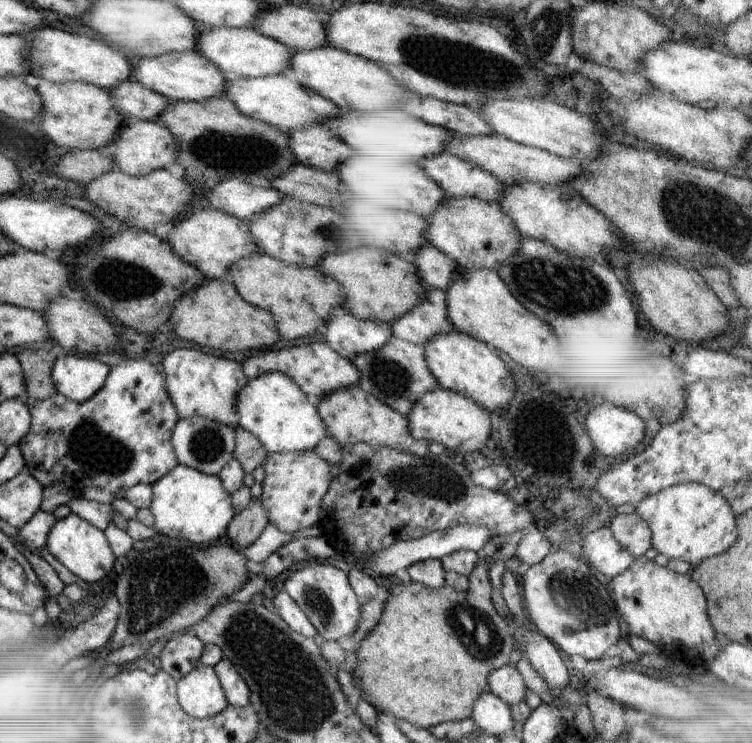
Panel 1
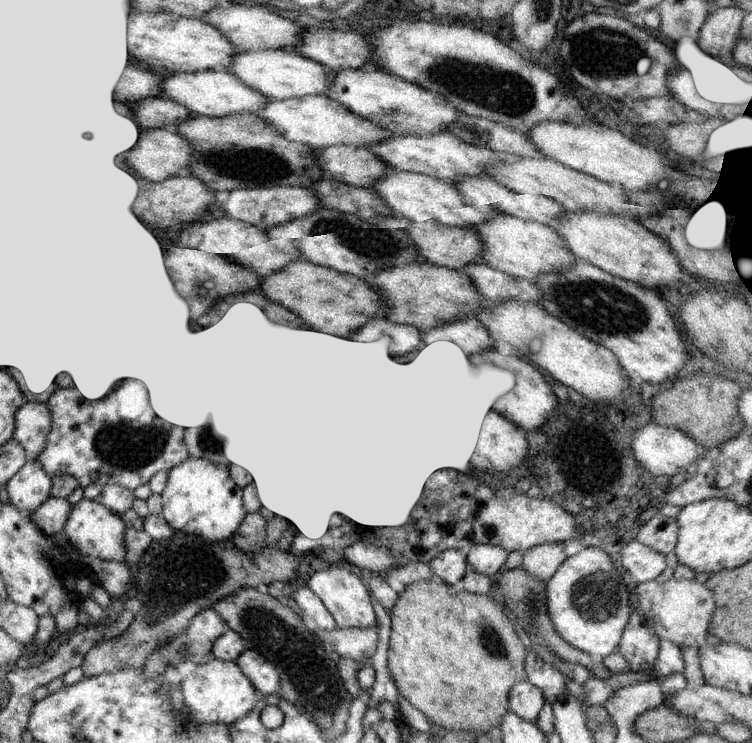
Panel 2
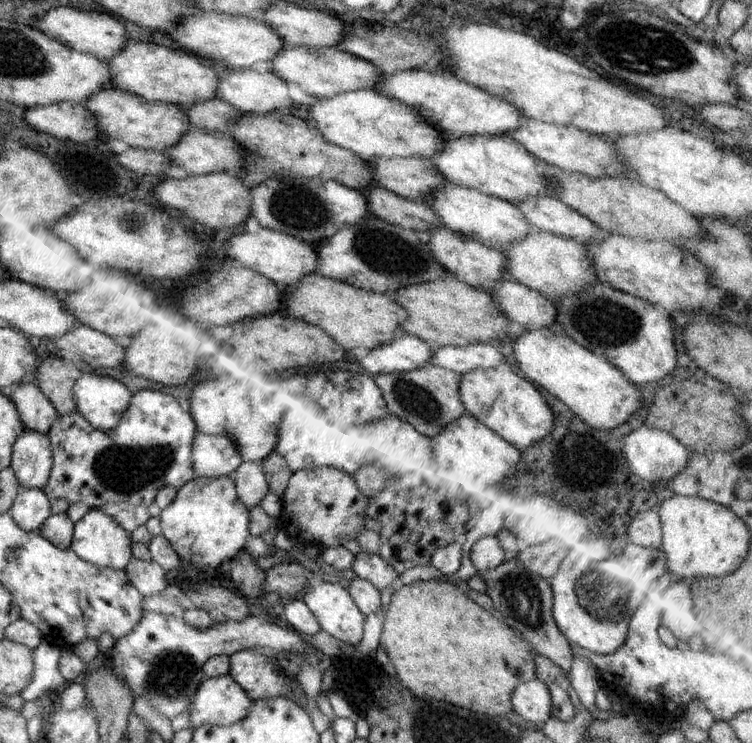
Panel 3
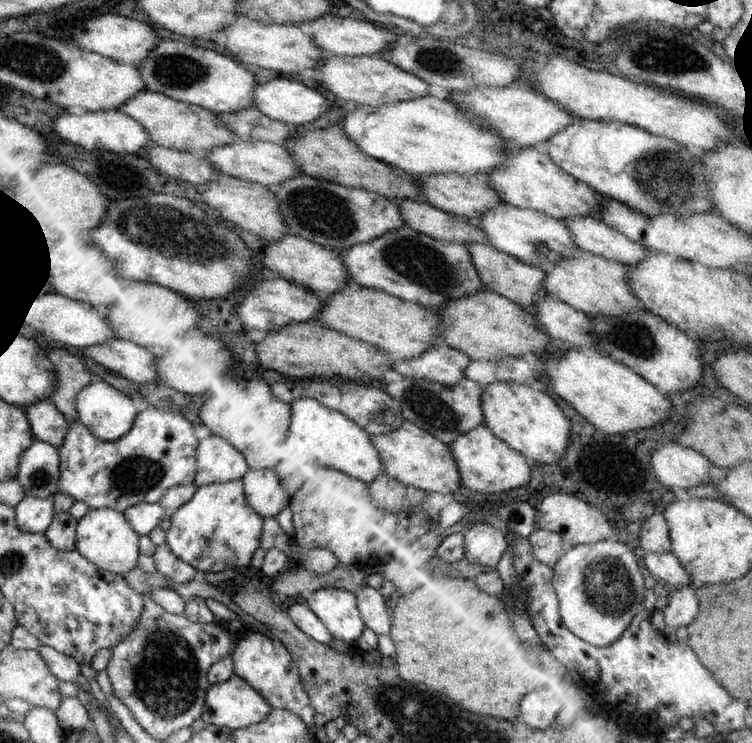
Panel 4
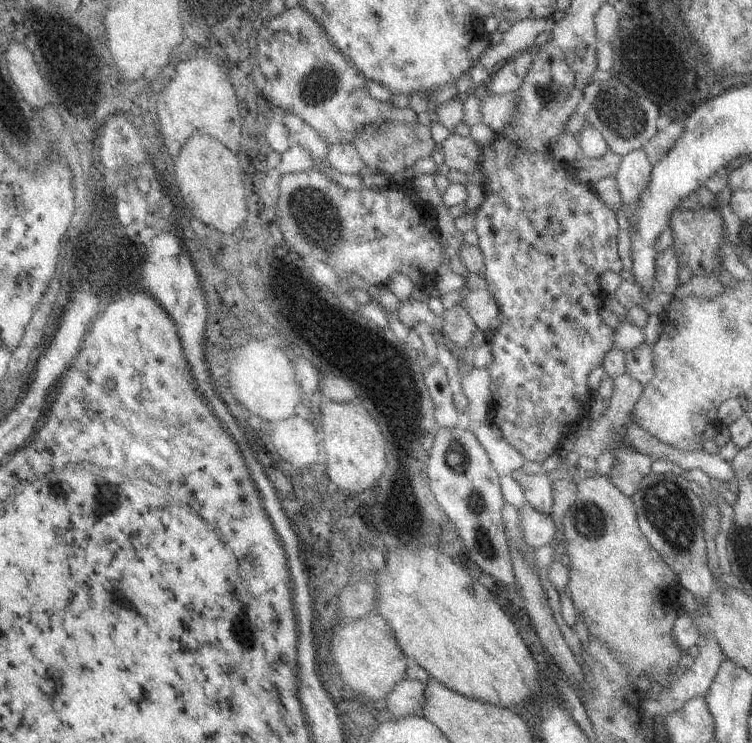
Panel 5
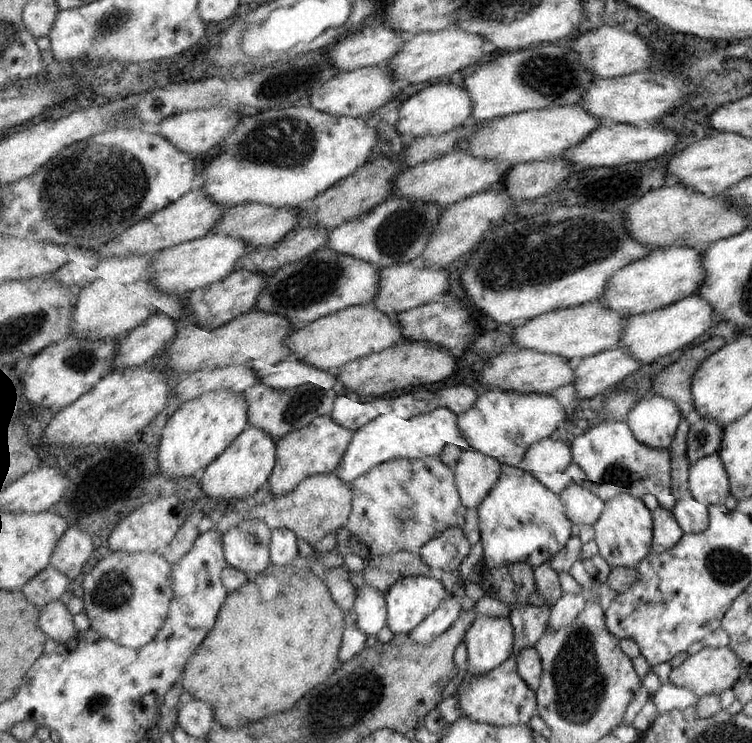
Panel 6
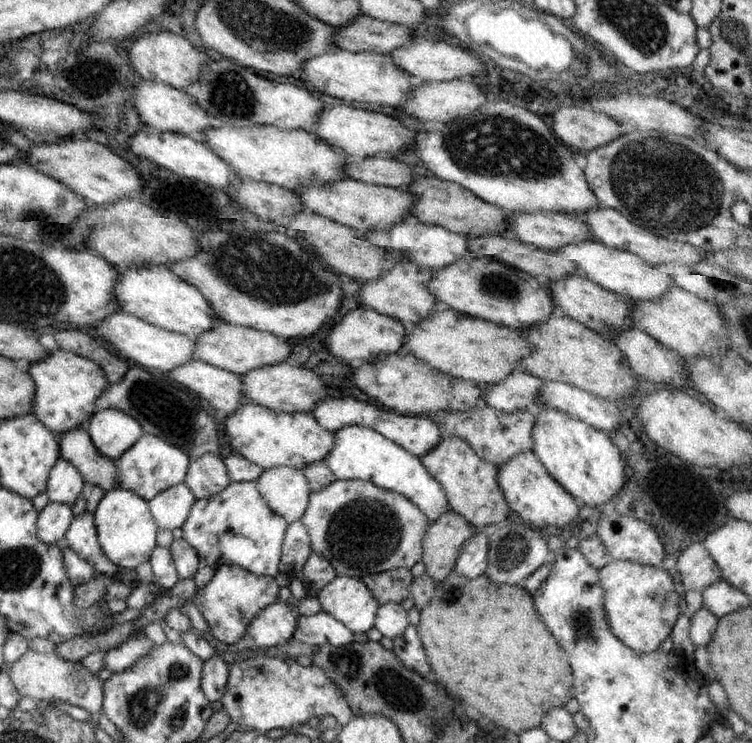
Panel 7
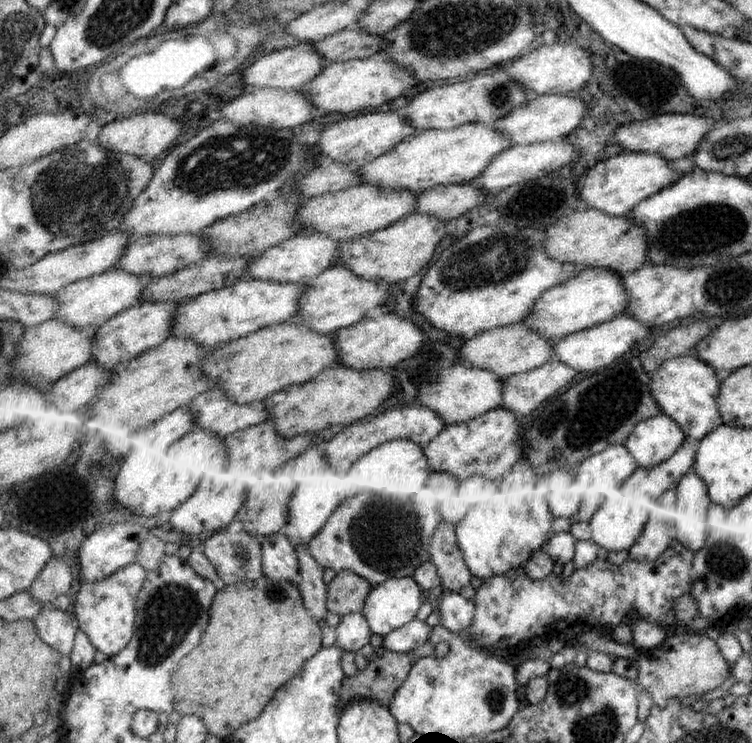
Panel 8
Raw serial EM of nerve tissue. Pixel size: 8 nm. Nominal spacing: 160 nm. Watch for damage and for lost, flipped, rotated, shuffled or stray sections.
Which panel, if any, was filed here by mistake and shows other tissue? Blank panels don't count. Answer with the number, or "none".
5

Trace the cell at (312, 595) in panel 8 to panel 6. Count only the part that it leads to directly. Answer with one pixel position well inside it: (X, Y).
(321, 504)

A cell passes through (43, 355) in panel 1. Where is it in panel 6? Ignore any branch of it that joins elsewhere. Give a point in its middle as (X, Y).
(674, 381)

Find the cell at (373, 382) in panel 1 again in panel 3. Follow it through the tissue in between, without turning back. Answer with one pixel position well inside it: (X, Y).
(429, 398)

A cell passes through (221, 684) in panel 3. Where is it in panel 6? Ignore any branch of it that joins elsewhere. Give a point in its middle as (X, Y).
(500, 698)

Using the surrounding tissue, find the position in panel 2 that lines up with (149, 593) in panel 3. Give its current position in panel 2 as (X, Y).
(152, 579)

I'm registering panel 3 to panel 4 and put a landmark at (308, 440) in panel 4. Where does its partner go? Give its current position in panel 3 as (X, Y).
(319, 445)

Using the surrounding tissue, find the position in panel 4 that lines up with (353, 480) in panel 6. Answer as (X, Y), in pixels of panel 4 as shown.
(388, 493)

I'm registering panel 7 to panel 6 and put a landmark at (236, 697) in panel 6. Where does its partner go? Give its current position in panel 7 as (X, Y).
(511, 695)

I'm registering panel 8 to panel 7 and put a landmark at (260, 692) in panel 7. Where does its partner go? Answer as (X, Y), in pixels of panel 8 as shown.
(487, 696)

